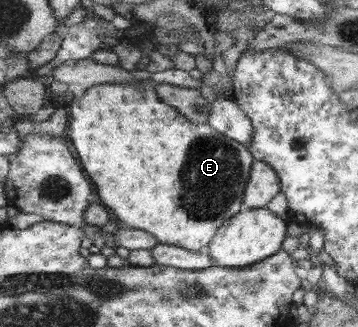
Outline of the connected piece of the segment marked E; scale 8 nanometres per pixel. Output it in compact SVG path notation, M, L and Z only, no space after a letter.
M98 84L84 91L82 97L75 98L69 106L68 140L75 154L79 152L79 158L85 166L85 172L93 178L97 194L101 204L109 210L113 210L118 221L143 229L157 237L160 243L181 246L191 251L208 250L211 241L215 238L219 228L239 211L244 210L243 199L250 176L253 163L256 159L251 155L250 148L231 137L214 129L209 123L197 124L189 119L179 109L159 97L154 87L141 87L122 84Z

